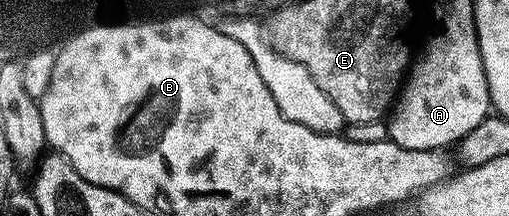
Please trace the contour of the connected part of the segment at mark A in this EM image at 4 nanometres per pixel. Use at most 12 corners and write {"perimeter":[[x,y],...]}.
{"perimeter":[[474,26],[435,31],[386,120],[447,149],[491,110]]}

